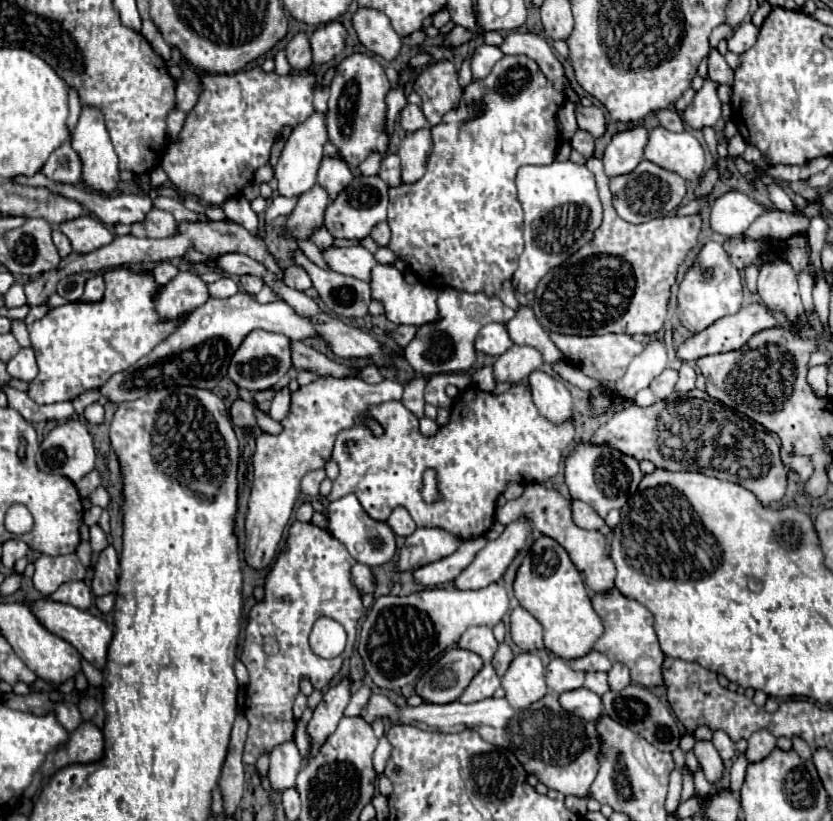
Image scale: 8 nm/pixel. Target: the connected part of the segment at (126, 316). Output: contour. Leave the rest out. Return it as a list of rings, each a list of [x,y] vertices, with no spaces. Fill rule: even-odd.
[[[109,269],[103,277],[103,301],[79,301],[55,307],[43,319],[29,325],[39,375],[29,383],[27,395],[35,403],[51,405],[59,401],[73,401],[83,391],[105,385],[107,377],[129,369],[135,361],[139,361],[139,357],[147,355],[159,341],[163,341],[163,337],[171,335],[173,329],[179,327],[181,321],[159,321],[153,301],[159,285],[151,275],[137,275],[129,269]],[[87,331],[95,331],[91,339],[85,339]],[[113,351],[121,355],[121,359],[113,359]]]

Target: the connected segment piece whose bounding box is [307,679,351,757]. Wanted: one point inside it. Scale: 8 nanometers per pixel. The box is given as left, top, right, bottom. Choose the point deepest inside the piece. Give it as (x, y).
(330, 710)

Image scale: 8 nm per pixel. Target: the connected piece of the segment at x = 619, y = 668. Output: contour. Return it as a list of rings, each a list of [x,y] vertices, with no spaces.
[[[613,663],[611,671],[609,671],[609,687],[611,691],[619,691],[623,687],[627,687],[631,683],[629,679],[629,669],[621,663]]]

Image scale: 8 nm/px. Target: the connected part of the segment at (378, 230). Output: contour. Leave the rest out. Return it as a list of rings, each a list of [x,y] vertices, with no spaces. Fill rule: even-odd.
[[[379,223],[373,231],[371,231],[371,239],[377,243],[377,245],[387,245],[389,239],[391,239],[391,229],[387,223]]]

